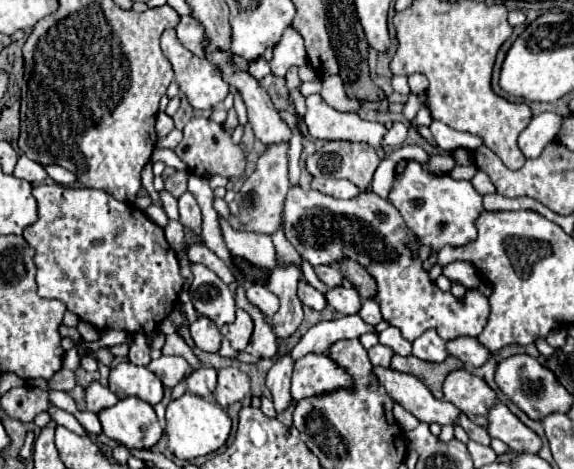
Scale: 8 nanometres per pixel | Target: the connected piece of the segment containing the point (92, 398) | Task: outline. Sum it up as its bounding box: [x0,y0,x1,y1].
[85,381,119,413]

